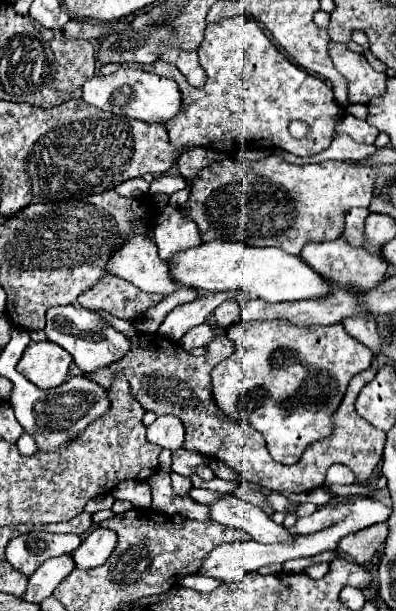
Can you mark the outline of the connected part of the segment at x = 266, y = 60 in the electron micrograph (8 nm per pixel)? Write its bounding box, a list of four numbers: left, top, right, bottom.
[101,16,343,157]

